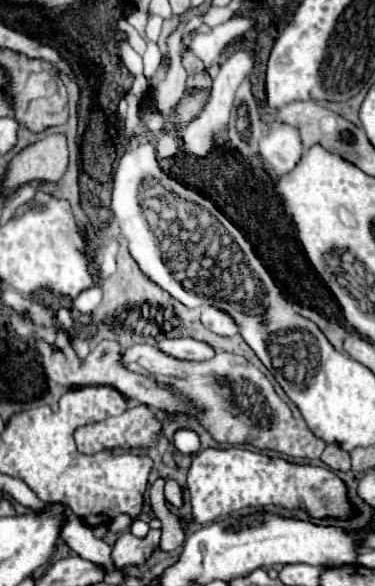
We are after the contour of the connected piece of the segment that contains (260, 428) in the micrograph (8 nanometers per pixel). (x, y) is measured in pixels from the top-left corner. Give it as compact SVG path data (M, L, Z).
M140 344L124 350L122 364L136 374L152 376L154 380L166 382L184 392L190 404L202 408L202 412L194 414L194 418L200 420L214 440L222 444L250 442L262 450L276 450L286 456L308 460L318 460L326 448L326 444L308 430L302 418L296 420L292 416L288 404L278 398L270 380L242 356L224 352L206 362L188 362L166 356L156 346Z

